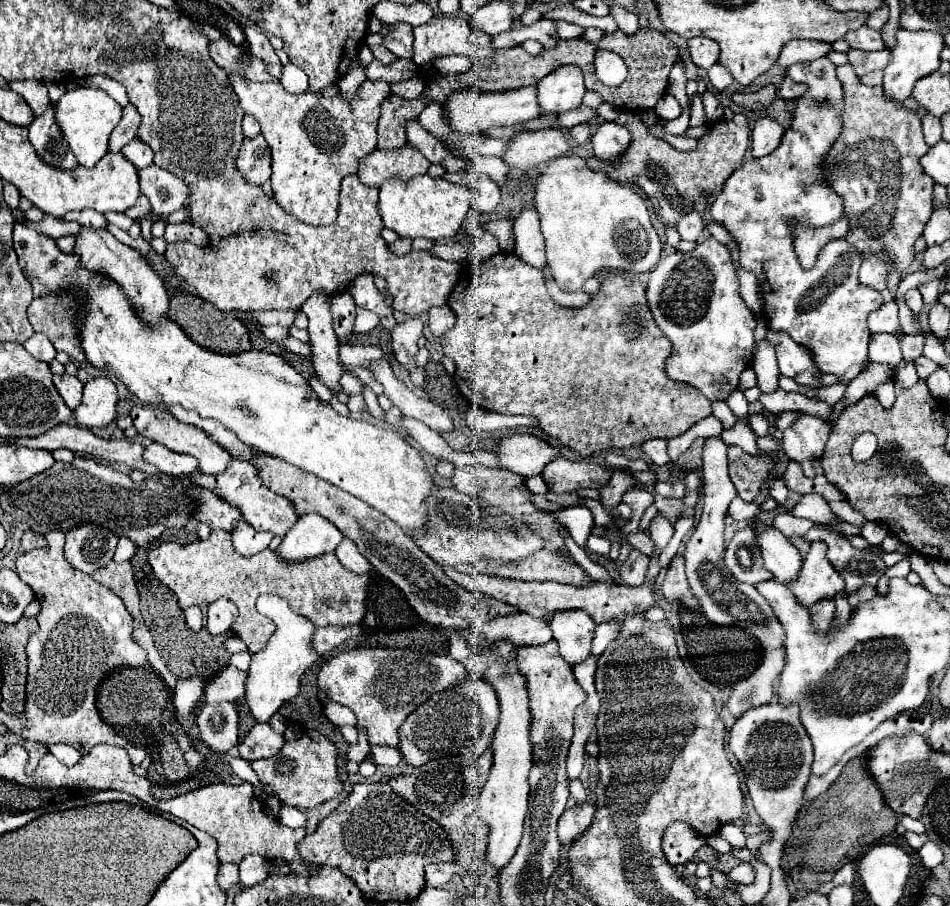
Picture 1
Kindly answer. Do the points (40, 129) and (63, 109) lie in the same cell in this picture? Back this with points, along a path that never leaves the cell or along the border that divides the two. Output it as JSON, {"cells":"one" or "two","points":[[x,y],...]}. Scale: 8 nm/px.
{"cells":"two","points":[[52,107],[52,115],[56,125],[60,128],[64,141],[67,142],[75,158],[79,161],[79,165]]}

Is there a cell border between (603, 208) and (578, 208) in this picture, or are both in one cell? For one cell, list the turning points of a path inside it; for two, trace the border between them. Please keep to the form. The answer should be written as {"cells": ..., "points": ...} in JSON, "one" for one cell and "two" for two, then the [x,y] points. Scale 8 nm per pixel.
{"cells":"one","points":[[589,209]]}

